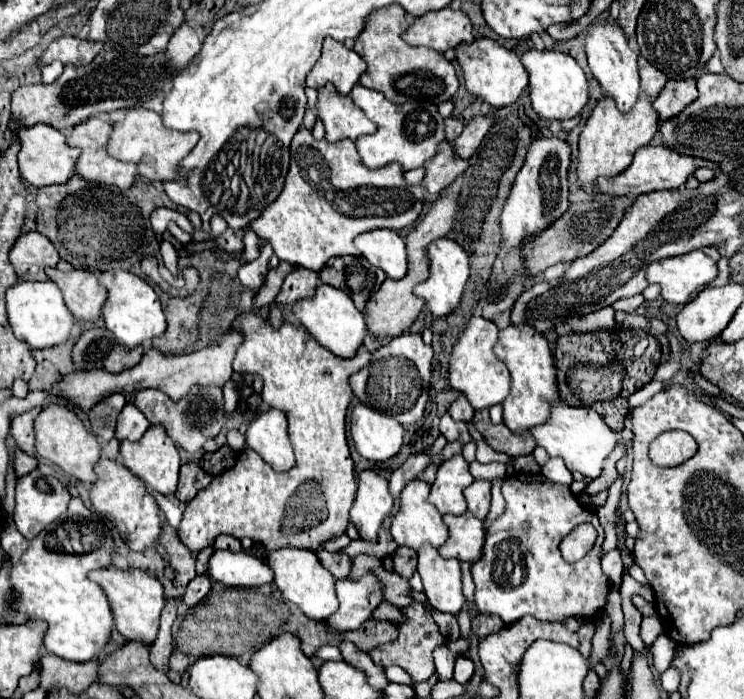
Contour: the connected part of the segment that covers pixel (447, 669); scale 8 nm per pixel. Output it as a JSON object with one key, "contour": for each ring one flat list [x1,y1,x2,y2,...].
{"contour":[[460,637,458,641,452,641,434,649,434,663,436,663,438,679,450,679,456,657,464,655,468,649,470,649,470,639,466,637]]}

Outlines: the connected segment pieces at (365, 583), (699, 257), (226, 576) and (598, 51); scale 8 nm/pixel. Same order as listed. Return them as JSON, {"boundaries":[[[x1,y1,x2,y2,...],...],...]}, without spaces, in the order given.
{"boundaries":[[[366,573,360,579,336,581,340,609,326,619,336,631,358,629,370,619,374,607,382,603,382,581,374,573]],[[702,251,668,257,646,267,646,281,660,285,660,297,672,305,684,305,692,291,718,275,718,265]],[[214,551,210,559,210,577,228,587,260,587,272,581,272,571,260,559,246,551]],[[600,21,588,31,586,55,588,55,588,65,592,69,592,75,600,83,604,95,612,97,622,113,628,113,640,97,640,77,638,77,638,65,636,65,638,55,630,47,630,41,626,39,626,35,620,31,618,25]]]}

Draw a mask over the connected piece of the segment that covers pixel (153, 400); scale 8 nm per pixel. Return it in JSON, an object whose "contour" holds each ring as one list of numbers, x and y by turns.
{"contour":[[204,387,202,391,190,391,180,401,172,401,166,393,158,389,142,389,134,397,134,405,146,415,146,419,152,425,162,425,168,433,168,437,188,453,198,451,208,439,214,439,220,429,226,423,226,411,224,411,224,397,222,387]]}

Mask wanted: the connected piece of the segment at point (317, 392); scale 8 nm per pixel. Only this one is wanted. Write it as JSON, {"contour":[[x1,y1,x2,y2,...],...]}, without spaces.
{"contour":[[240,287,236,295,232,295,232,301,236,303,238,311,242,315,242,337,244,343,238,347,236,359,234,359,234,371,260,375,264,381,262,399,276,409,282,409,288,417,288,429,292,447,296,453,296,465,286,473,276,473,268,463,264,463,258,455,252,455,250,451,242,451,236,459,236,465,228,469,226,473,212,479,212,483,202,489,190,503,186,505,182,513,182,521,178,525,178,539,194,553,198,555,204,547,210,547,214,539,224,533,232,535,236,539,250,537,254,541,260,541,266,545,268,551,282,549,282,547,298,547,298,549,320,549,322,543,342,535,348,527,348,511,354,503,356,495,356,477,354,477,354,465,350,459,348,443,346,443,346,409,352,401,352,391,348,385,348,377,354,371,360,371,368,361,370,353,362,347,358,349,356,357,352,359,340,359,326,351,322,345,316,343,316,339,300,325,282,325,280,329,274,329,264,321,258,313,250,313,252,307,252,291,246,291]]}

